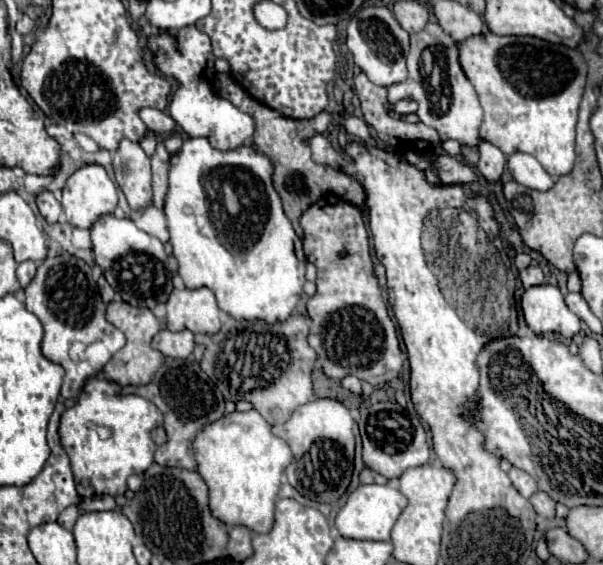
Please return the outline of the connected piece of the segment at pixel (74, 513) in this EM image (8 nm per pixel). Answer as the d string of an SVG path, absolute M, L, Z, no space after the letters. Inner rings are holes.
M68 506L68 508L58 516L58 524L64 526L66 530L72 530L72 526L74 526L76 520L78 520L78 516L80 516L78 508L76 508L76 506Z

